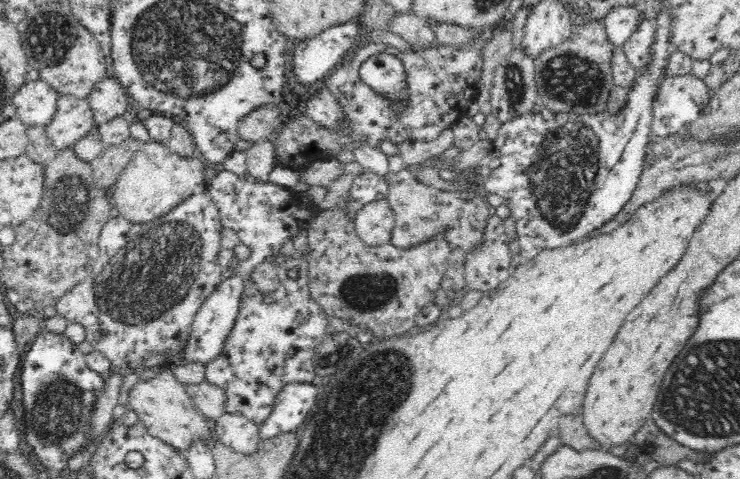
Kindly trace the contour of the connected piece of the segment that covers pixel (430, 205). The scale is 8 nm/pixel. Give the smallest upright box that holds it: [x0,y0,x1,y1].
[385,156,493,306]

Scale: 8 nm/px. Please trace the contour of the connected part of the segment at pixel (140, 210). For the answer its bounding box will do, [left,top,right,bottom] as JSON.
[109,141,204,223]

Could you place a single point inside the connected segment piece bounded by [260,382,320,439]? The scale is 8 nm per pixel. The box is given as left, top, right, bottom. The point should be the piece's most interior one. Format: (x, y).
(292, 404)

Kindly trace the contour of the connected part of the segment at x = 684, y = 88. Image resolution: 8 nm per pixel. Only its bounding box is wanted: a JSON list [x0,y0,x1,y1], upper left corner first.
[651,74,708,137]

